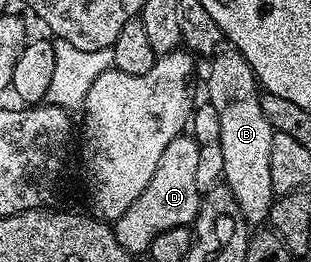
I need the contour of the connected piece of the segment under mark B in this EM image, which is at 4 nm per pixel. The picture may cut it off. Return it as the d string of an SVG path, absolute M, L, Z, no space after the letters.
M224 49L214 56L210 63L211 68L207 71L206 98L213 105L213 109L217 109L217 117L221 120L218 142L221 145L221 158L225 160L222 182L233 193L233 197L237 197L237 205L241 205L241 213L248 225L266 224L271 217L271 205L277 198L273 189L273 177L269 173L269 153L275 132L271 130L269 117L265 117L259 104L261 84L255 78L249 61L245 61L240 51Z

